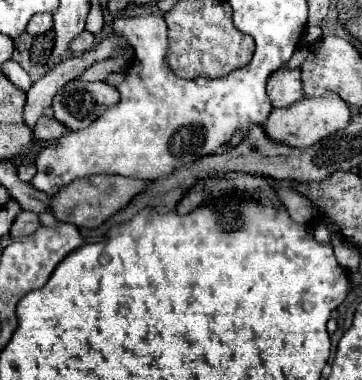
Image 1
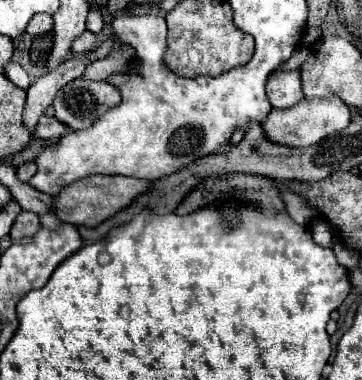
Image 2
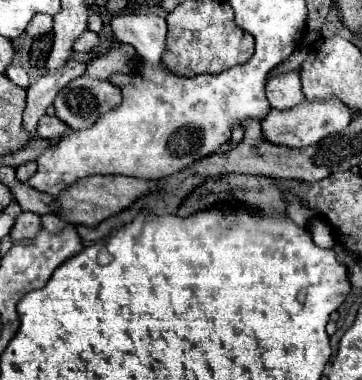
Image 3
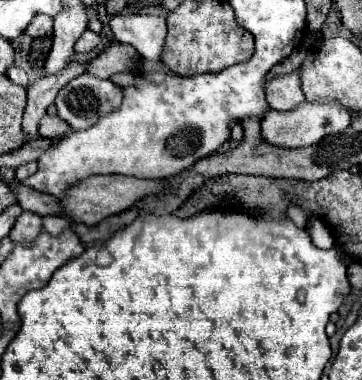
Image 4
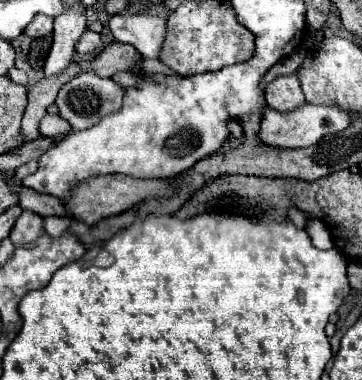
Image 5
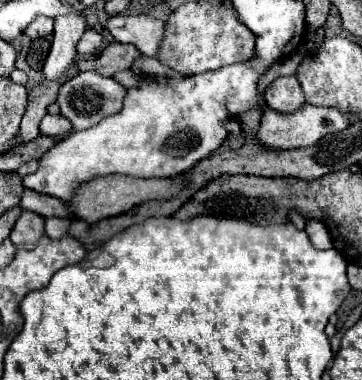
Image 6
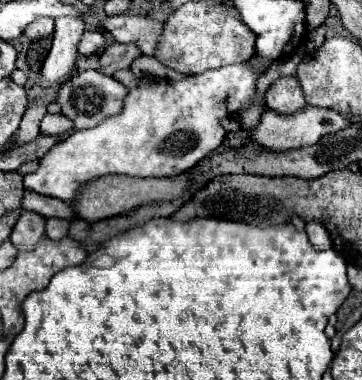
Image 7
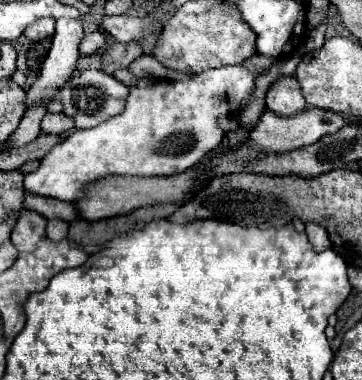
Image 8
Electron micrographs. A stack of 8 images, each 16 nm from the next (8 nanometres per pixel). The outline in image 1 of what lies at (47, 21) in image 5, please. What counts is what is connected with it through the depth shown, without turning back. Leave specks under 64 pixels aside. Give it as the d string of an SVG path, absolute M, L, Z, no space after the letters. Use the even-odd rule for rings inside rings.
M34 14L26 26L26 32L32 36L44 34L48 30L52 30L52 14Z

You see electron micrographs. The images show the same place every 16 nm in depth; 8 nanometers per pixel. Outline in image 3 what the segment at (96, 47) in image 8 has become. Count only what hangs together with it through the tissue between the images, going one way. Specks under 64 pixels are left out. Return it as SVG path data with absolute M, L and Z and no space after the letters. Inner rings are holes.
M86 30L86 32L74 42L74 52L76 52L76 54L88 54L88 52L92 52L98 44L100 44L98 34Z

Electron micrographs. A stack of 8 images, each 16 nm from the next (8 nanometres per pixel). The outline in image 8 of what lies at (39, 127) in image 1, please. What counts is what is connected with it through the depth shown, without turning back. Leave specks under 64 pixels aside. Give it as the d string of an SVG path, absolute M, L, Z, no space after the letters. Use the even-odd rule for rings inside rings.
M64 112L60 114L46 114L42 118L42 132L46 134L58 134L58 136L64 136L68 134L70 130L74 128L74 120L70 116L64 116Z

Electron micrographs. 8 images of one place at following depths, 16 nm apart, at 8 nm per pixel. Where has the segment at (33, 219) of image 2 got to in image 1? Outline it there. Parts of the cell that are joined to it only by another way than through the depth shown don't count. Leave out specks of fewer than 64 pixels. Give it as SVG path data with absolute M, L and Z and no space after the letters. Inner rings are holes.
M22 210L22 212L16 216L16 220L14 220L12 228L10 228L10 236L12 236L14 240L26 238L26 236L32 236L38 228L40 228L38 214L34 214L34 212L24 212L24 210Z

